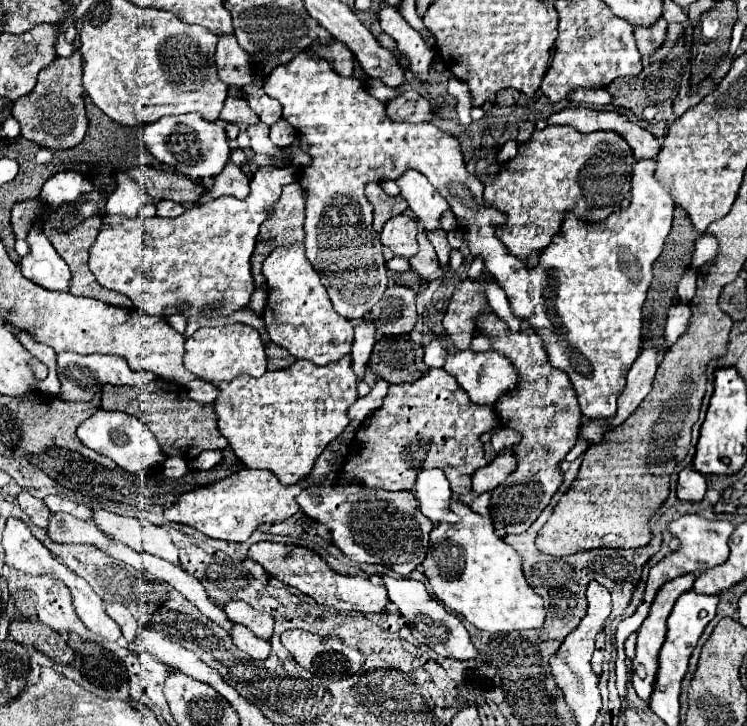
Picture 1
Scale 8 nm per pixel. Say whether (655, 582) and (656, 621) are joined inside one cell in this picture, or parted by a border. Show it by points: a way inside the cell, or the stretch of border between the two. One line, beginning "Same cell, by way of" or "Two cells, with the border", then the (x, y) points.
Two cells, with the border (637, 632), (650, 614), (650, 607), (654, 602), (655, 596), (667, 582), (688, 573), (695, 573), (697, 576)

